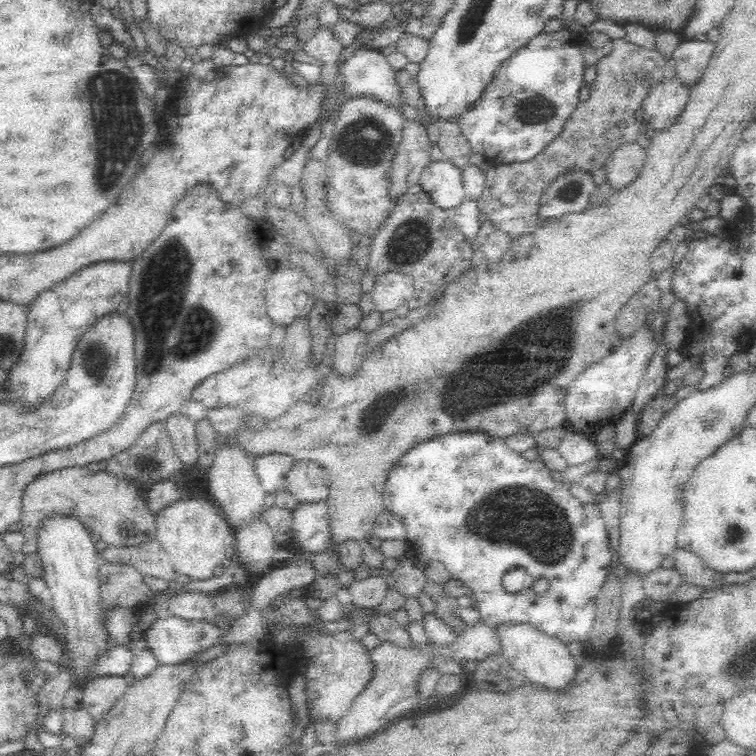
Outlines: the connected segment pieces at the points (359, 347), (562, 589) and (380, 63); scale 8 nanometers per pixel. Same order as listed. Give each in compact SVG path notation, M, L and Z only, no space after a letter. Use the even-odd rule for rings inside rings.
M358 326L338 335L335 338L333 352L334 369L346 374L358 369L368 350L366 338L368 338L368 333L360 330Z
M482 431L462 432L462 434L448 434L448 436L438 436L428 442L418 444L410 452L405 452L404 456L389 471L384 484L383 503L384 510L393 512L407 528L407 542L418 546L420 550L430 560L441 562L450 571L453 578L462 580L465 586L471 588L477 598L477 609L481 614L482 622L488 626L498 629L500 627L510 627L517 624L530 624L533 629L538 629L544 634L557 637L560 642L584 643L590 637L595 623L596 605L598 596L602 592L610 574L610 564L614 558L613 546L611 545L611 535L607 529L607 522L603 513L596 503L578 502L572 493L570 486L561 480L554 480L551 470L544 464L541 458L526 458L522 453L514 452L507 447L505 439L489 435ZM523 566L528 569L529 583L527 588L518 594L510 594L502 587L502 576L511 567ZM535 580L546 580L548 589L542 594L537 594L532 589Z
M379 51L355 52L343 63L341 72L347 98L374 97L394 110L404 111L406 102L396 82L396 71Z

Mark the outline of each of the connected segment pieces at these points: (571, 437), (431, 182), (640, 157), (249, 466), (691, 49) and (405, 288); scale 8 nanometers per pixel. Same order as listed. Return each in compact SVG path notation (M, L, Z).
M573 429L566 433L558 449L567 464L580 464L601 456L591 434Z
M448 160L432 161L424 168L419 180L437 207L452 210L468 199L461 168Z
M628 140L615 148L614 152L607 157L604 164L607 180L613 183L615 189L630 184L638 176L641 168L644 168L646 162L647 148L637 141Z
M234 447L216 449L215 456L207 474L210 496L214 498L214 504L220 509L232 530L250 526L262 516L264 498L268 494L255 473L252 458Z
M688 39L674 46L669 61L684 84L693 85L706 72L717 42Z
M388 271L374 276L375 284L371 290L374 309L380 313L399 312L413 296L416 283L413 278L399 271Z

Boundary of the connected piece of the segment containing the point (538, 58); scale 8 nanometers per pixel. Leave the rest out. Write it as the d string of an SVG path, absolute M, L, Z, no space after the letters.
M542 31L537 34L529 44L502 61L500 68L493 72L492 80L482 90L480 98L468 104L464 112L460 112L456 119L474 153L494 158L498 164L526 162L539 155L548 143L563 134L568 119L580 104L578 95L586 84L584 68L587 65L584 64L580 46L560 36L562 34L556 32Z

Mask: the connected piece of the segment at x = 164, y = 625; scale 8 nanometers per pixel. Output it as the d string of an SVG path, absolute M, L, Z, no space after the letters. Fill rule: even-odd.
M167 613L162 614L146 631L149 648L161 665L186 663L194 654L198 654L198 652L210 648L213 644L217 644L216 640L222 633L214 621L184 620L179 616Z

